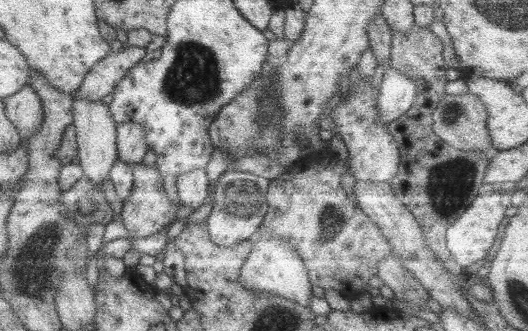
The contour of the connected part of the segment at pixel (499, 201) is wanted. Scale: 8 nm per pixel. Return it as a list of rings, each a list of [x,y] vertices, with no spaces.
[[[484,189],[470,203],[458,218],[445,229],[445,245],[455,266],[465,268],[478,260],[482,260],[495,240],[495,232],[499,220],[504,218],[505,210],[510,206],[510,192],[492,192]]]

